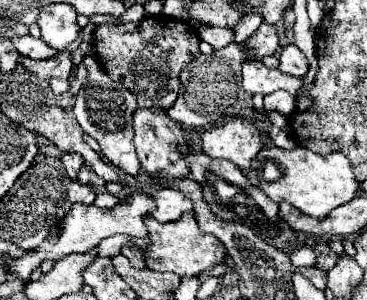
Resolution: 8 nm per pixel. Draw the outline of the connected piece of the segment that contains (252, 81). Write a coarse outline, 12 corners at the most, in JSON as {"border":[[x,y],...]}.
{"border":[[261,61],[243,65],[243,89],[297,95],[303,79],[269,69]]}

